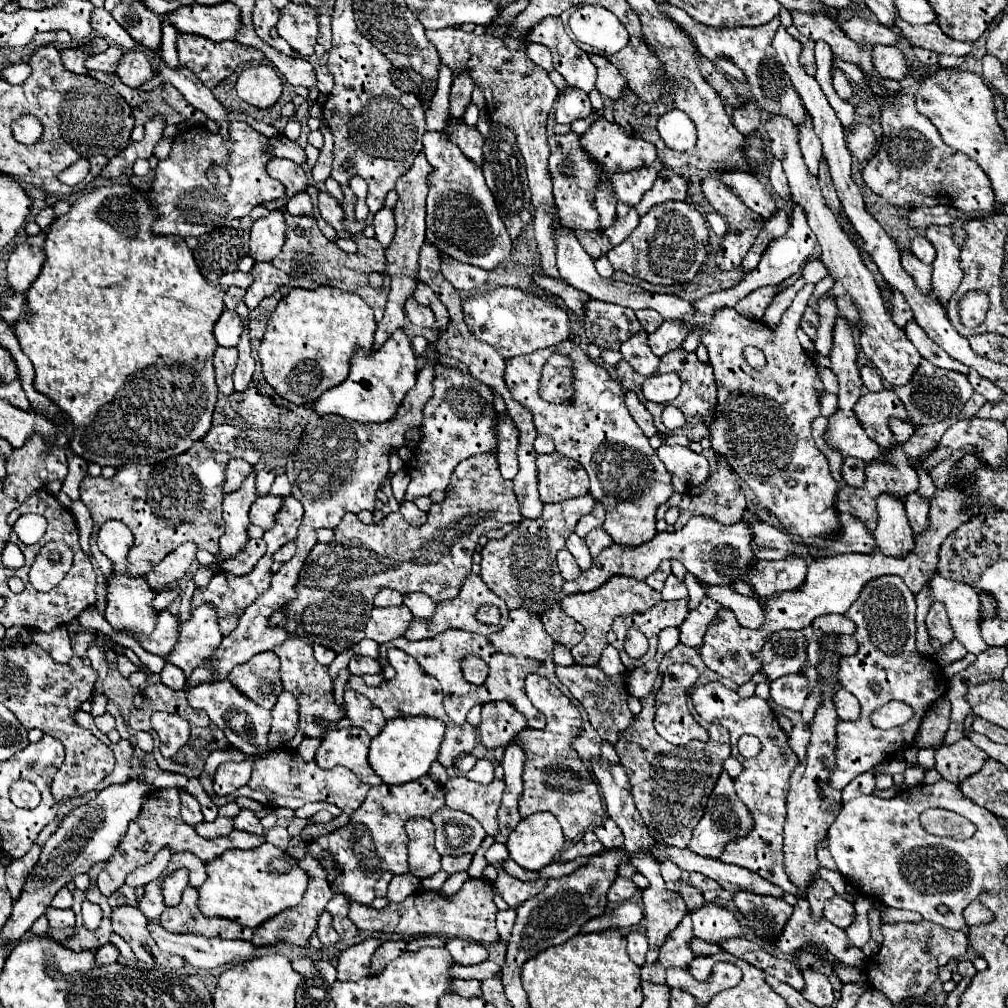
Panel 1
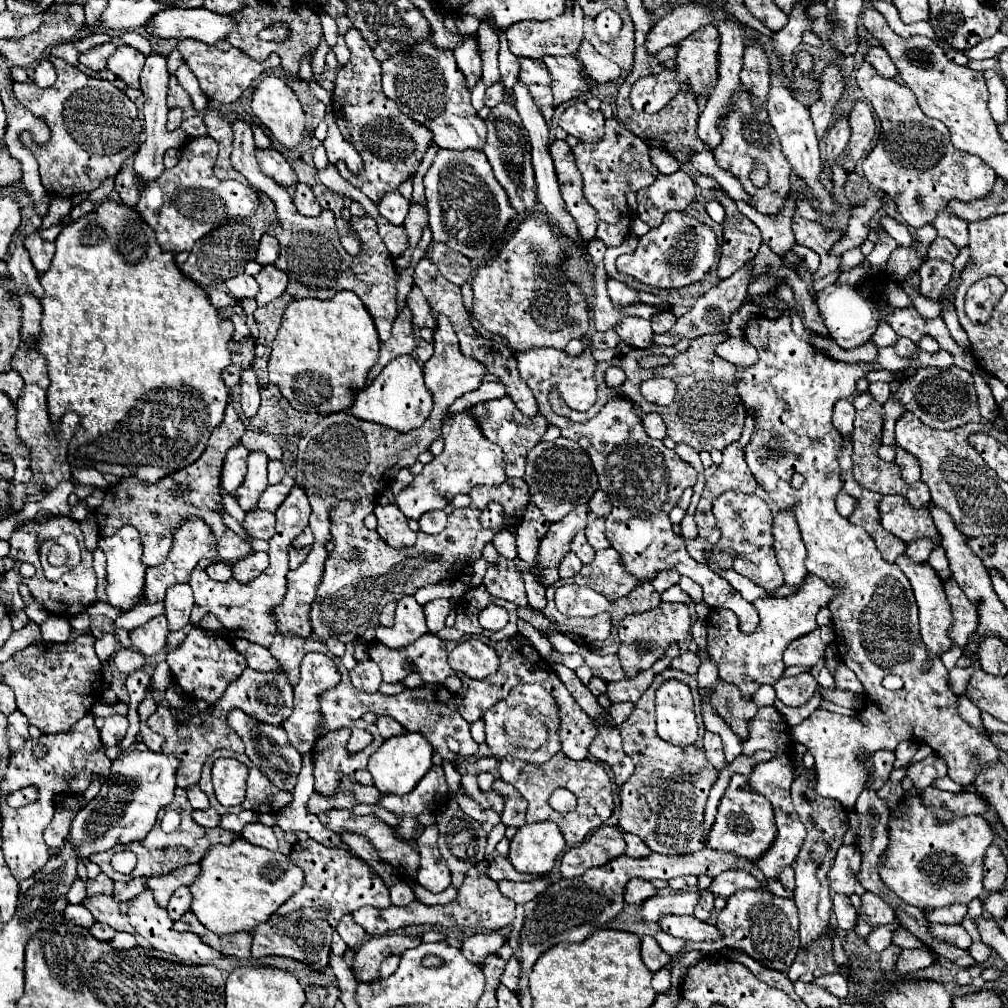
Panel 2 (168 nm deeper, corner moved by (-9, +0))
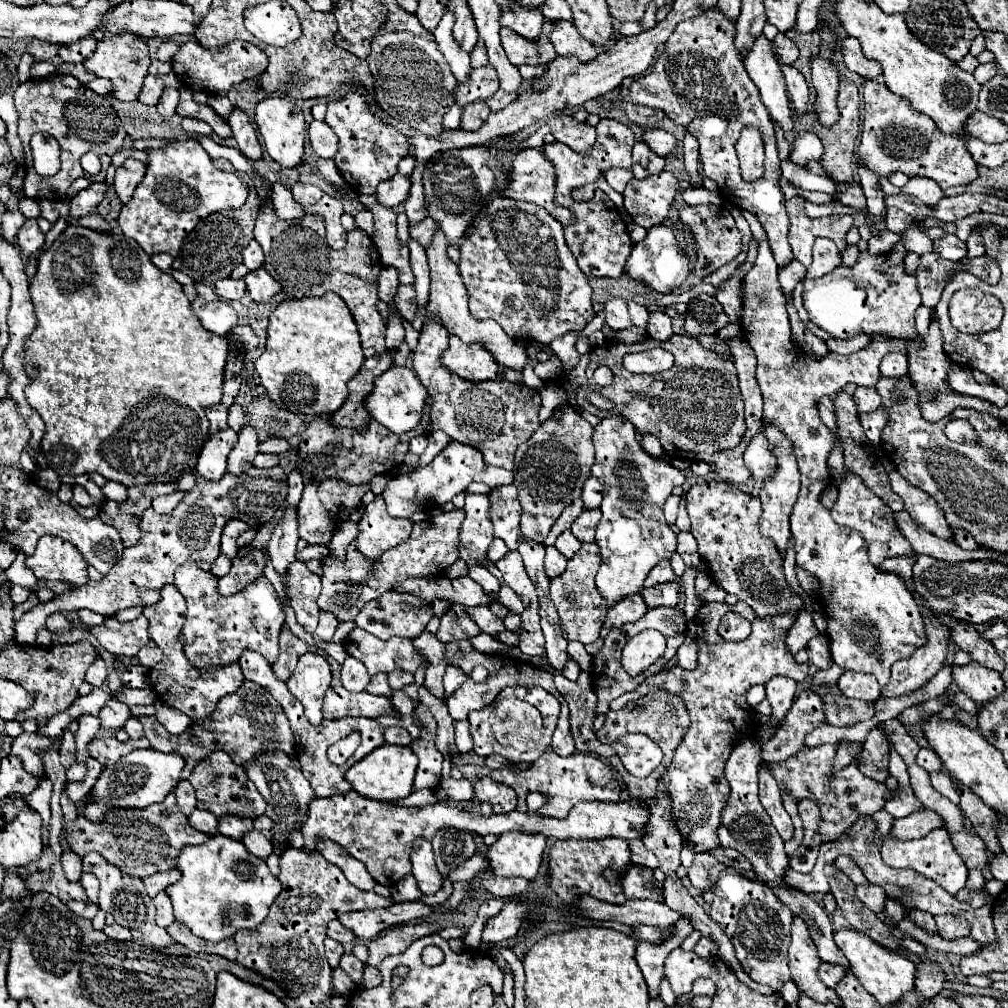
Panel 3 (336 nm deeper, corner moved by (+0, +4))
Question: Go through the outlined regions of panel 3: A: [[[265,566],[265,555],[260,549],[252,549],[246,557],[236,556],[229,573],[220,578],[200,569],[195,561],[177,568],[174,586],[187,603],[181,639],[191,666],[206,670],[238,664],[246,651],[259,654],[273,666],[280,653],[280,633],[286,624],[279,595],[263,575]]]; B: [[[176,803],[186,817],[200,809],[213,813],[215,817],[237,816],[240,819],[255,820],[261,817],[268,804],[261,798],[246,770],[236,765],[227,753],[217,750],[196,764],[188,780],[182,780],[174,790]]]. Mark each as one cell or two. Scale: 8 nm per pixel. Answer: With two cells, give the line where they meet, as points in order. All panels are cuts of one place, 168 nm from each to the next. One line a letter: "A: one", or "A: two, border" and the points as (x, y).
A: two, border (263, 575), (228, 596), (222, 596), (217, 593), (216, 585), (218, 578)
B: two, border (188, 779), (188, 782), (195, 791), (196, 808)

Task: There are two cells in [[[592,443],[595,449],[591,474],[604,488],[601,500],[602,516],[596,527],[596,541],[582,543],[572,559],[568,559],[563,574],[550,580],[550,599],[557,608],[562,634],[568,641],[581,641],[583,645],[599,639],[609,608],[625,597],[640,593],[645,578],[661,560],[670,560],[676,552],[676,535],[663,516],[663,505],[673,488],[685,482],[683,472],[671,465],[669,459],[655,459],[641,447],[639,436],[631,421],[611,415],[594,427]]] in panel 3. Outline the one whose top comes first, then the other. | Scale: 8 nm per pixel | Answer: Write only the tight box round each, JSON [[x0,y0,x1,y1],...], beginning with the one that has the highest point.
[[591,415,685,608],[550,543,608,645]]

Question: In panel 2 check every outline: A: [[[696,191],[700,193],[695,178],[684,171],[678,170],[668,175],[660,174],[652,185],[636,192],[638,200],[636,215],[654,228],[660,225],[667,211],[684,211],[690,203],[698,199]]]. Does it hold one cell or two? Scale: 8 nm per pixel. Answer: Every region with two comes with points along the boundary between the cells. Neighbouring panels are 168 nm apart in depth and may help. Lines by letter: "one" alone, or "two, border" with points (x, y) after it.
A: one

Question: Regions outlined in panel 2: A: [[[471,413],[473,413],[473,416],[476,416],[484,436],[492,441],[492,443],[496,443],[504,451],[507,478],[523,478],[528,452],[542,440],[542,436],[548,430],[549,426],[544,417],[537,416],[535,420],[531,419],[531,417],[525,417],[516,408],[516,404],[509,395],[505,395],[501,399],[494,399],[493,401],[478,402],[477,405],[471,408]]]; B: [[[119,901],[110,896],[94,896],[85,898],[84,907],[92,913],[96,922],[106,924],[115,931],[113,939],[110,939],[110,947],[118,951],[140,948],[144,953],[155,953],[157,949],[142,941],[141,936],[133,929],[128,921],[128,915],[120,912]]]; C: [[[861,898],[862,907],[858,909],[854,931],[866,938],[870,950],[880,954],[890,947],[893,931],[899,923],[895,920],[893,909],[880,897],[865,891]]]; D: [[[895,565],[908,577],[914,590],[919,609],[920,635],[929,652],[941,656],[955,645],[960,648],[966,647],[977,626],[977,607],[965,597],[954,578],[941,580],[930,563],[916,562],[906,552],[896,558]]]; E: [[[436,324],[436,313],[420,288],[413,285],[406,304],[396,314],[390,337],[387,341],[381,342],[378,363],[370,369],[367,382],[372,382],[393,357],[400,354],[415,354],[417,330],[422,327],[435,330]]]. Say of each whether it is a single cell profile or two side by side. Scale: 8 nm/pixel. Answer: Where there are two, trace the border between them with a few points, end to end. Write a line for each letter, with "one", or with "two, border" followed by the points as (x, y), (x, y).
A: one
B: two, border (117, 932), (125, 931), (130, 933), (135, 939), (137, 947)
C: two, border (895, 920), (878, 926), (866, 938)
D: two, border (943, 580), (942, 586), (952, 616), (952, 622), (947, 635), (954, 645)
E: two, border (406, 302), (410, 309), (411, 322), (416, 330)

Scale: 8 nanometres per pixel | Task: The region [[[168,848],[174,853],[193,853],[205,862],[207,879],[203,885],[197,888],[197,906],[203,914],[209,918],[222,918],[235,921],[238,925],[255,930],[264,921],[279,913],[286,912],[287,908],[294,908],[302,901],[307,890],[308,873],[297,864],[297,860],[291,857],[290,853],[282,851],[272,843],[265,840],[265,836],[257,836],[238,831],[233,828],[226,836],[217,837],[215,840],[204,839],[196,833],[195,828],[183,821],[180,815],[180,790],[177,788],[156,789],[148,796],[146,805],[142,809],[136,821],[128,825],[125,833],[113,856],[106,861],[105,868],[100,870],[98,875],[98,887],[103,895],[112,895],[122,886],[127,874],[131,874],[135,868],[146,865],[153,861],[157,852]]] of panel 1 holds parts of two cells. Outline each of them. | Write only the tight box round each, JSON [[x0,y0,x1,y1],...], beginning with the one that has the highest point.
[[98,788,265,895],[197,840,308,930]]

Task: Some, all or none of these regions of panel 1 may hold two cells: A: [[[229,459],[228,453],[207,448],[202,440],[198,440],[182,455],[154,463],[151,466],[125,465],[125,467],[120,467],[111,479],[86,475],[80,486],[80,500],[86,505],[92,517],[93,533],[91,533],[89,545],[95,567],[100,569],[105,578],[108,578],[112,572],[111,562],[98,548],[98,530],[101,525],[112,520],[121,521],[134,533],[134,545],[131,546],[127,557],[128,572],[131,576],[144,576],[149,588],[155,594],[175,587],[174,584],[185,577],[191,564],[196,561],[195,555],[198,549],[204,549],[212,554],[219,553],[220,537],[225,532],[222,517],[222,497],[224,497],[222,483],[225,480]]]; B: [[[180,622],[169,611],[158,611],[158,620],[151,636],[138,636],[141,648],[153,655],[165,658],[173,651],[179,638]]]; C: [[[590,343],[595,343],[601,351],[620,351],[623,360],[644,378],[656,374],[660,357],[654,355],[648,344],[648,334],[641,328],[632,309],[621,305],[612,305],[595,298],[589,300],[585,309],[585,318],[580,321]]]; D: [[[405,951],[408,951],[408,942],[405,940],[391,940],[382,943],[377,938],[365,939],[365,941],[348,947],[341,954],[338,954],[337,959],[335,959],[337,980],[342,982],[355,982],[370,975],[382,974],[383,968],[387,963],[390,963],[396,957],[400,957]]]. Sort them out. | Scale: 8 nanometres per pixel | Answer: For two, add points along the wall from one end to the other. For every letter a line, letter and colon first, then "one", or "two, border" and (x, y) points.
A: two, border (198, 548), (191, 541), (183, 542), (143, 575)
B: one
C: two, border (641, 328), (629, 336), (619, 346), (619, 350)
D: two, border (382, 944), (372, 954), (369, 963), (370, 974)

